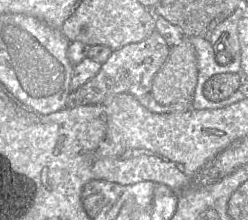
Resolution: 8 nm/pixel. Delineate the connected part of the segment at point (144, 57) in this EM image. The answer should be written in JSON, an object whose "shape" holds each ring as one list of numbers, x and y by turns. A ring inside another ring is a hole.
{"shape":[[155,30,147,39,128,44,112,51,108,60,102,64,98,74,68,96,66,107,75,108,85,105,102,104,122,93,134,96,145,108,157,114,185,112,193,109,192,101,182,100,170,105,159,104,152,94,152,82,155,75,166,62,171,47,163,36]]}

